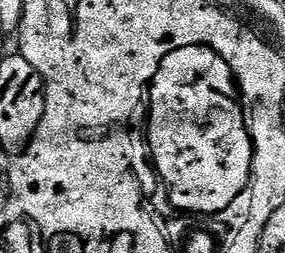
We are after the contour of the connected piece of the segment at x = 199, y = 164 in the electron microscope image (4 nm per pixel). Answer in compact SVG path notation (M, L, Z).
M165 38L165 54L157 54L156 69L149 70L149 78L141 78L141 102L153 102L153 150L157 150L161 174L165 174L169 182L173 182L173 190L177 190L177 202L181 202L181 206L196 210L217 210L217 206L225 206L225 202L231 202L233 194L246 192L253 163L253 141L249 139L245 112L238 94L237 84L233 80L233 68L227 64L226 59L214 57L209 50L197 49L197 38L181 38L177 46L173 46L173 38Z

